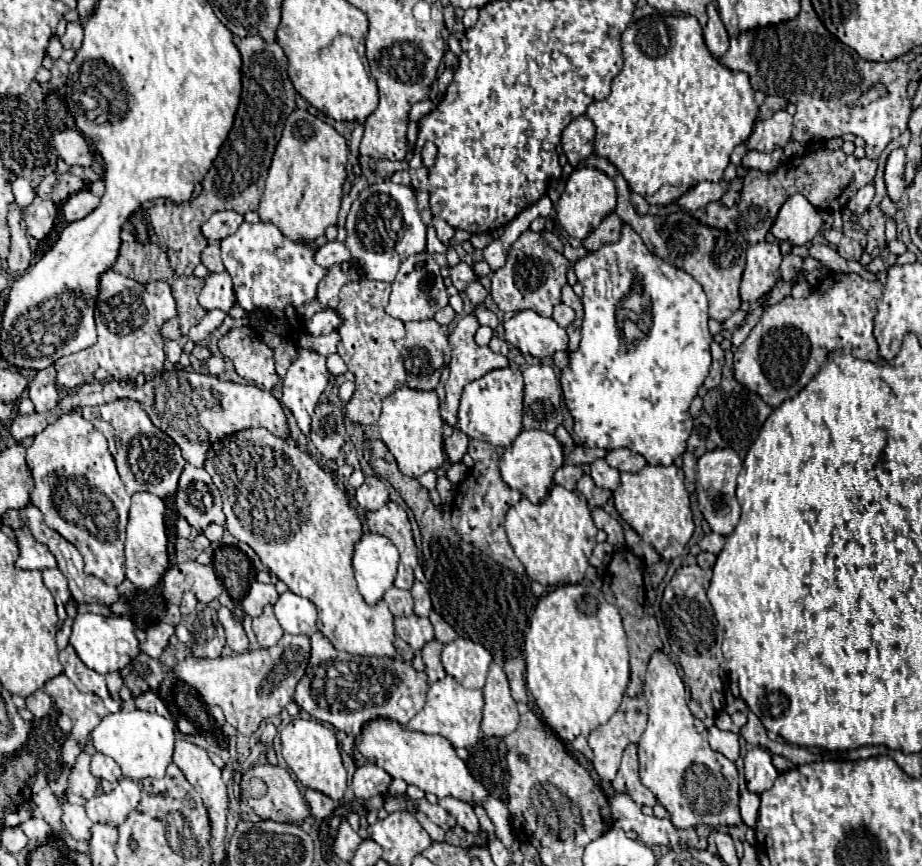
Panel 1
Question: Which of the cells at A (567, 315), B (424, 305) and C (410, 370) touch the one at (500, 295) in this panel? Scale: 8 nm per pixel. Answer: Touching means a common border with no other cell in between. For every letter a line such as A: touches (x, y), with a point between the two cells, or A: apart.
A: touches (553, 308)
B: apart
C: apart

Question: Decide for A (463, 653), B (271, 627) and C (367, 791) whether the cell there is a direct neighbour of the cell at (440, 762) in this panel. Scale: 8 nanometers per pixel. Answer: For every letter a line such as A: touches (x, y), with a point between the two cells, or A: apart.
A: apart
B: apart
C: touches (379, 767)

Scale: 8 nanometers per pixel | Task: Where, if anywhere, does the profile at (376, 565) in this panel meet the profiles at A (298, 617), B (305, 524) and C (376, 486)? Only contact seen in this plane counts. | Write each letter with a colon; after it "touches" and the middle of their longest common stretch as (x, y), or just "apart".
A: apart
B: touches (354, 575)
C: apart

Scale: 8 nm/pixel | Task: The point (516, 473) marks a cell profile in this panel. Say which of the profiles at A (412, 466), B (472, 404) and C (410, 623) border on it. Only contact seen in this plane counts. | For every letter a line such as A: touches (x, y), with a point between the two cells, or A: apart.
A: apart
B: touches (515, 438)
C: apart

